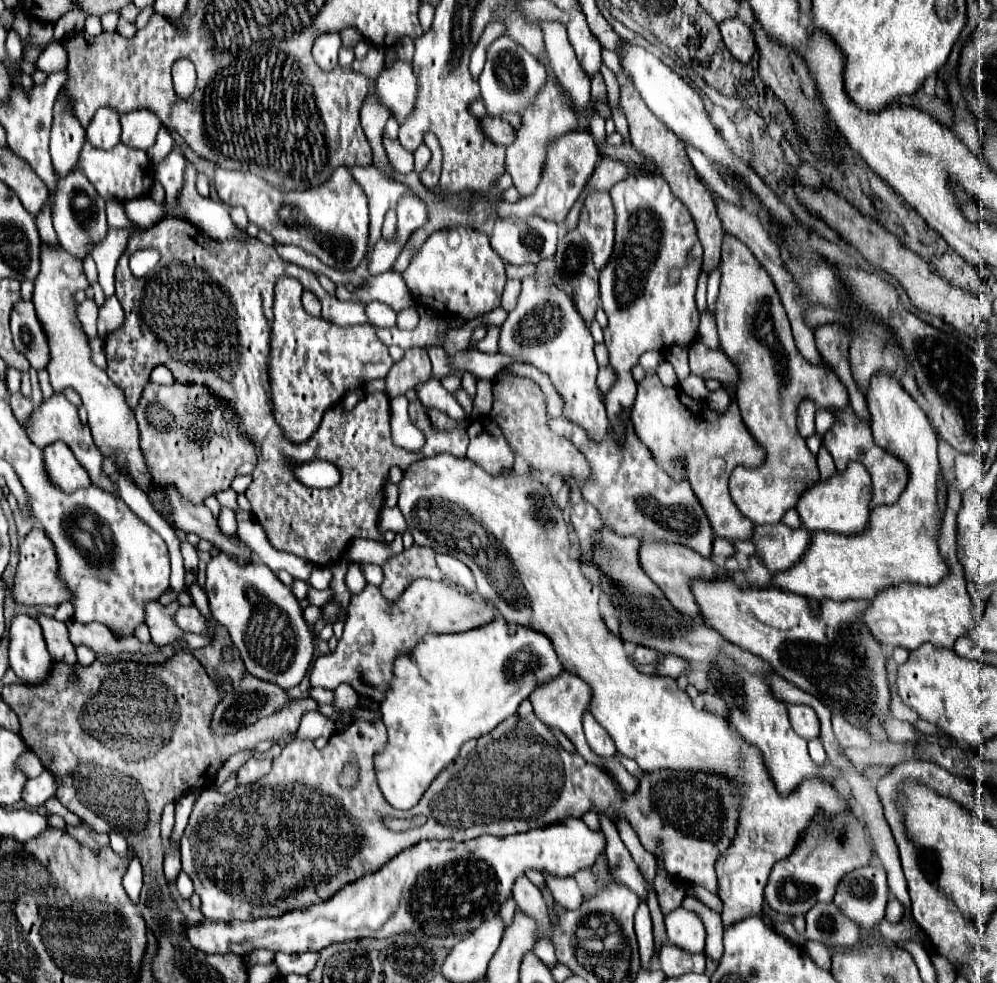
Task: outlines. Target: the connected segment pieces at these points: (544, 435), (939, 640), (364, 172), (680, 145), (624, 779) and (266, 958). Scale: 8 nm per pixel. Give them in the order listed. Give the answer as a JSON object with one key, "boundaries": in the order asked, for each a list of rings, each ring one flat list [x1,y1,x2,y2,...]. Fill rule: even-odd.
{"boundaries":[[[498,373,494,381,494,407,490,411,490,417,498,423,502,429,510,449,516,455,522,455,530,467,541,473,543,484,547,485,557,473,570,473,574,475,580,485,584,485,590,479,590,467,586,457,564,437,558,437,548,429,548,415,544,407,544,395,538,385,534,385,532,379,524,377,502,377],[536,411,536,413,534,413]],[[956,525,956,535,952,535,952,533,942,533,942,528,939,534,938,539,938,547,941,556,945,559,950,567,950,571,946,573,946,577,938,583,938,585,932,585,932,587,926,587,926,585,900,585,900,587,894,587,894,589,886,589,886,591,880,591,874,599,872,599,872,605,870,605,870,609,864,613,864,621,866,621,866,625,870,627,870,631,872,631,872,635,882,643,882,645,890,645,890,647,904,647,904,649,908,649,908,651,912,651,912,649,918,649,918,645,924,645,924,643,932,643,936,649,952,649,954,647,954,643,956,643,956,639,958,637,966,637,966,635,970,635,972,631,974,631,974,627,976,627,976,619,974,619,974,607,972,607,972,601,970,601,970,597,968,597,968,593,966,593,966,581,964,581,964,573,962,573,962,565,958,561,957,558,957,525]],[[374,165,354,167,350,169,350,175,358,181,358,185,370,199,370,247,372,247,380,239,380,229,386,211,394,209,396,201,404,193,410,193,410,189,402,183,384,177]],[[626,79,626,83,620,87,620,105,622,105,622,111,628,119,628,125,630,125,630,135,632,135,632,145,642,151,644,155,648,155,650,159,656,161,658,165,658,171,660,175,668,181,670,185,670,191,688,207,688,211,692,213,694,221,696,221,696,227,698,227,698,237,700,237,700,243,704,247,704,263,702,263,702,273,710,275,716,267,718,267,718,261,720,261,720,245,722,245,722,235,724,235,724,229,722,229,722,221,716,213,716,207,714,207,714,201,710,199,708,191,704,189,704,185,698,181,696,177,696,169,690,165,686,153,684,153,684,141,680,137,676,137,670,129,666,129,666,125,662,125,662,121,658,121,650,109,646,107,646,103,642,101,642,97,638,95,638,91,634,89,634,85]],[[608,757,608,759,604,759,604,763,606,763,606,767,614,773,616,781,620,783,620,787,622,787,624,791,634,793,634,791,638,789,638,781,636,781,628,771,624,771,624,767,618,763,618,757]],[[256,949,256,951,252,951,244,961,246,961,246,965,250,967,250,965,254,965,254,963,262,963,262,965,272,963,272,959,274,959,274,953,270,953,270,951,266,951,266,949]]]}

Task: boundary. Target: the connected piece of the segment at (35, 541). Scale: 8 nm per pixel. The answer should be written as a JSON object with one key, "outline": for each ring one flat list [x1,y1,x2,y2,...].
{"outline":[[38,523,20,543,20,565,16,571,12,595,18,603,24,605,60,605,64,601,74,599,58,577,58,559,54,553,54,545,50,545,50,537,46,537,46,531]]}

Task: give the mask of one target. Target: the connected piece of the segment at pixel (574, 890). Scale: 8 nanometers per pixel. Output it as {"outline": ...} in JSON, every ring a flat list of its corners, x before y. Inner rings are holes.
{"outline":[[540,871,552,893,554,900,567,910,577,909,583,900,582,892,573,877,557,877,547,871]]}

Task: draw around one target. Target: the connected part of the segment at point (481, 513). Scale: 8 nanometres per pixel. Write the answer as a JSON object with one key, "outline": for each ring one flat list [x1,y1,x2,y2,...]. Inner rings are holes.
{"outline":[[442,453,410,465,410,469,404,471,398,491,398,507,408,523,408,529,412,531,414,543,426,545,436,553,448,553,462,561,472,571,478,593,494,603,506,621,528,625,528,629,546,633,546,637,550,637,562,667,590,685,592,701,588,711,614,739,620,755,634,759,642,771,706,771,722,775,734,783,736,795,740,795,738,827,730,847,718,857,714,865,718,877,718,897,724,905,722,925,728,929,746,917,760,915,762,891,766,887,772,865,794,851,802,833,808,829,816,815,832,819,852,809,850,799,840,795,832,783,822,779,804,779,792,793,782,797,770,779,760,751,748,745,738,733,734,733,724,719,710,711,698,709,686,691,678,687,676,679,642,675,630,665,622,641,610,635,600,617,598,601,602,589,594,587,582,575,582,563,578,559,570,559,570,527,564,521,562,511,556,507,546,487,530,473,508,473,492,477,470,459,456,459,448,453]]}

